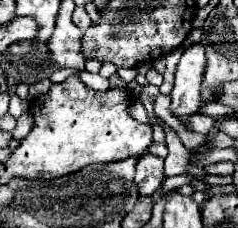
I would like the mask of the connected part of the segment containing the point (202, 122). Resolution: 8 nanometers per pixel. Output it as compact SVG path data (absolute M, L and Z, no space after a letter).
M195 114L190 118L188 128L193 129L191 131L207 135L210 129L214 126L216 118L206 116L203 114Z

